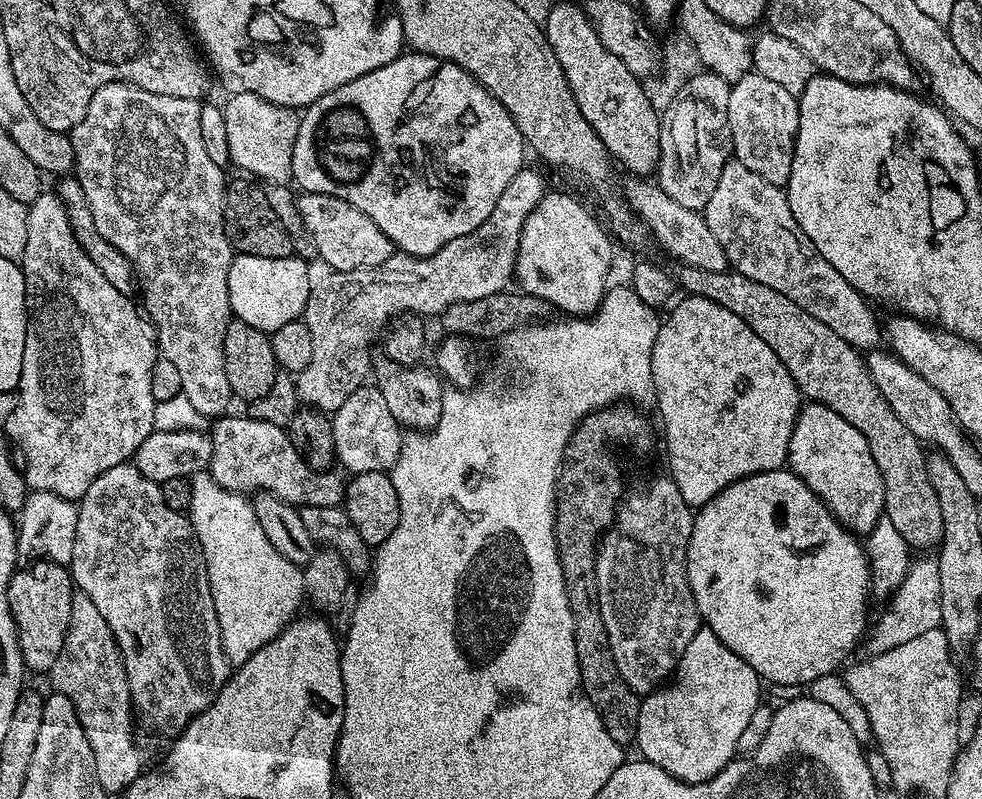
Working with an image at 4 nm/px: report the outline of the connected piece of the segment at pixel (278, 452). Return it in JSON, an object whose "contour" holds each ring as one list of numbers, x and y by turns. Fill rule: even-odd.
{"contour":[[225,414,215,421,216,424,210,429,212,438,212,462,210,475,218,486,222,486,231,492,241,494,267,494,277,496,299,509,310,506,326,506,327,508,339,508,344,502,345,477,340,477,336,470,315,472,304,460,304,453,288,437,287,431,270,422,258,421,247,414,232,416]]}

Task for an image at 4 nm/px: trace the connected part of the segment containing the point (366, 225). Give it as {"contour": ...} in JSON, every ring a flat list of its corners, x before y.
{"contour":[[304,192,297,199,296,205,302,214,302,222,306,222,306,230,316,247,317,257,325,260,327,267,333,272,349,272,373,268,386,262,394,255,390,238,362,214,350,202,342,202,333,196,323,196,317,192]]}

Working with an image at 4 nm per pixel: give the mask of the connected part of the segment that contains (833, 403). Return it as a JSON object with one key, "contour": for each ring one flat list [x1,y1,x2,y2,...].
{"contour":[[685,264,677,269,674,279,687,295,710,298,710,302,726,306,730,314,738,314,738,318,782,358,782,366,790,370,790,378,800,387,801,397,834,410,834,414,846,418,846,422,866,438,866,446,870,446,870,454,874,454,874,462,878,462,878,474,882,474,884,516,894,522,909,549,935,549,944,538,944,527,938,494,934,494,934,486,930,486,925,445,905,426,902,418,890,410,890,402,882,398,882,390,878,390,861,349,850,346,846,338,838,338,830,326,806,314,806,310,790,302,786,294,762,286,762,282,747,280,731,270,711,272]]}

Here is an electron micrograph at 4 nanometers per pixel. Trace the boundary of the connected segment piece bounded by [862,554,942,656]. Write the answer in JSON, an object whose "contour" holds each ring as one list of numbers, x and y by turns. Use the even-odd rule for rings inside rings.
{"contour":[[924,554,921,560,913,559,908,566,908,573,902,578,902,582,896,587,887,601,888,609,876,620,876,625,871,625,867,631,866,639,863,641,862,648,868,656,886,654,886,650,894,650,894,646,902,646,905,642,910,642,913,638,918,638,930,630,941,627,942,618,942,598,940,597,940,583,938,582,938,566,936,560,931,555]]}

